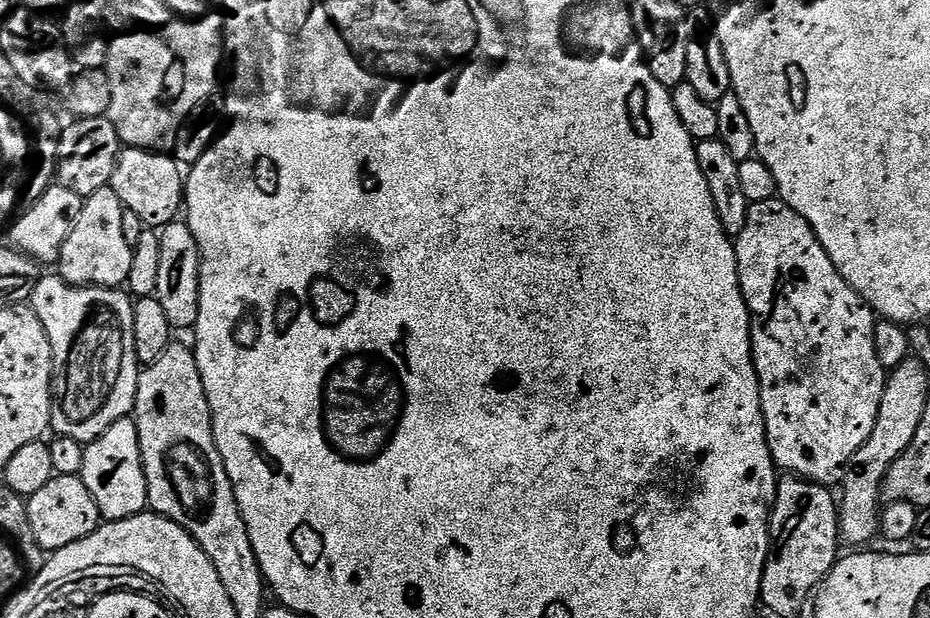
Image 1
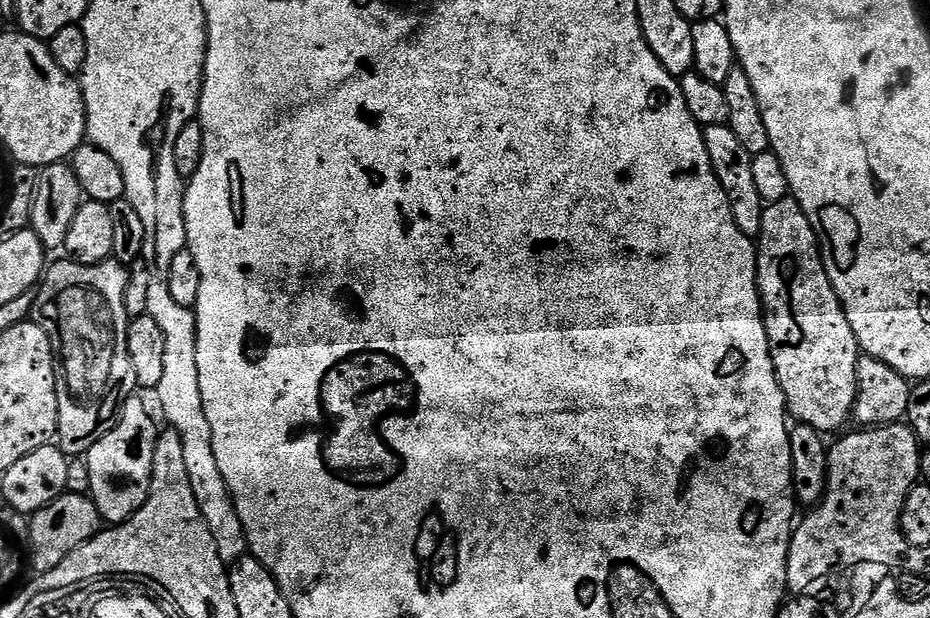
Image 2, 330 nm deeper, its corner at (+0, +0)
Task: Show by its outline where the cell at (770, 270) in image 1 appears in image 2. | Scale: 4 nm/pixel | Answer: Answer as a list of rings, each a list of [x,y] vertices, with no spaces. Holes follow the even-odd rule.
[[[789,198],[765,207],[762,230],[758,237],[756,278],[760,286],[768,345],[789,417],[796,424],[805,424],[821,434],[839,433],[839,428],[850,420],[854,412],[856,367],[862,353],[854,330],[850,330],[844,306],[826,274],[812,220],[804,213],[798,201]]]

